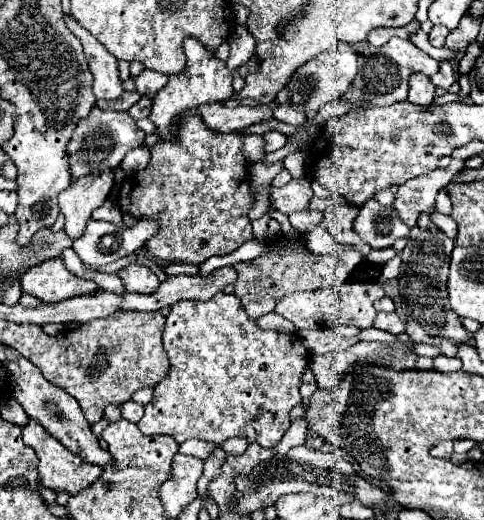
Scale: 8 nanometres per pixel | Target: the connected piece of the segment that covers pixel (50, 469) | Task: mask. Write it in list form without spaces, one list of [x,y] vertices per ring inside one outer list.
[[[29,419],[29,423],[25,427],[21,427],[23,431],[23,441],[25,445],[31,445],[39,457],[39,475],[41,475],[41,483],[53,491],[65,491],[65,493],[79,493],[83,489],[87,489],[87,485],[91,485],[93,481],[99,479],[101,475],[101,467],[93,465],[93,463],[87,463],[83,461],[81,457],[73,455],[67,447],[63,447],[53,435],[49,435],[41,425],[39,421],[35,419]]]

